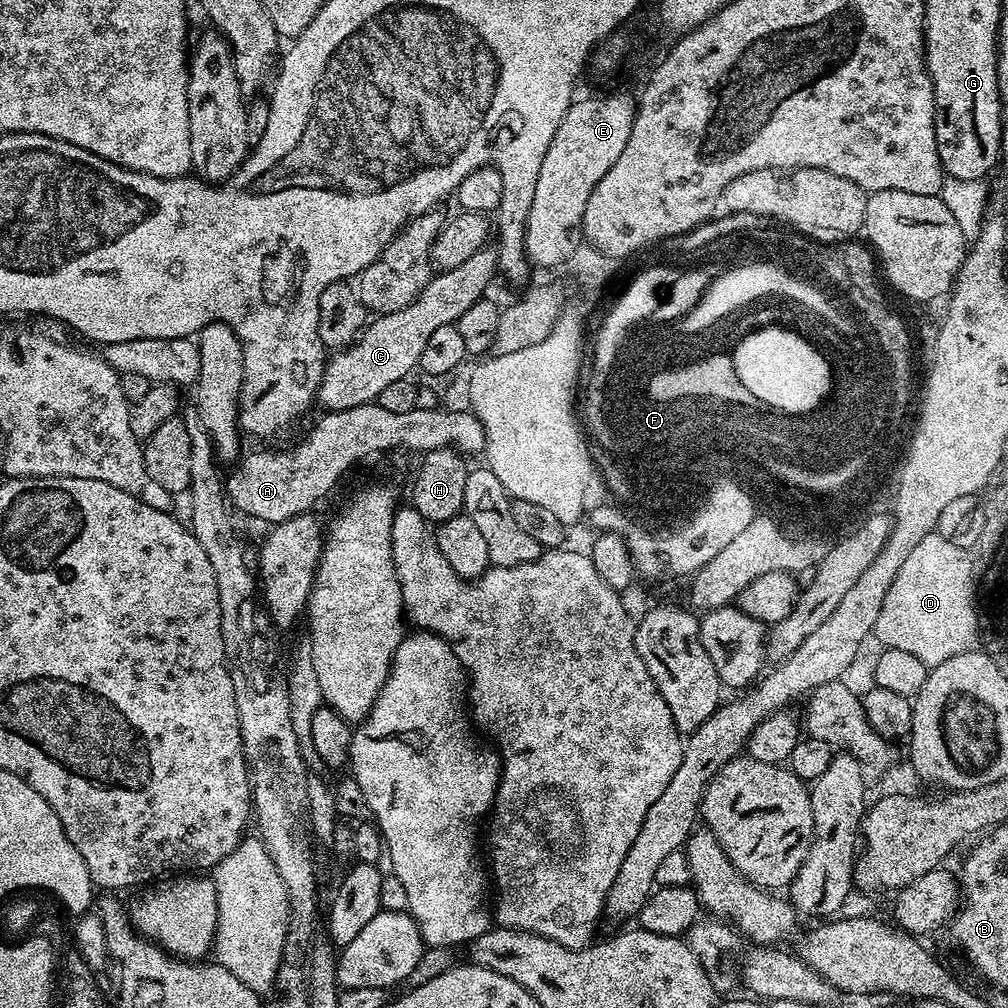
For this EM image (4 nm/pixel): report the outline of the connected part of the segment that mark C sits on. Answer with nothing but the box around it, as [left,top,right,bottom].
[318,246,497,412]

